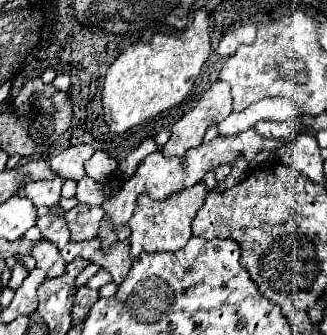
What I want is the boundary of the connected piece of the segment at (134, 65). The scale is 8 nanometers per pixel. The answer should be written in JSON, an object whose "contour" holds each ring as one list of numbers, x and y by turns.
{"contour":[[195,17,193,27,181,35,153,35,147,43,135,43,123,51,107,71,103,83,103,119,113,133,125,133,157,113,181,103,192,89,209,57,209,23]]}

